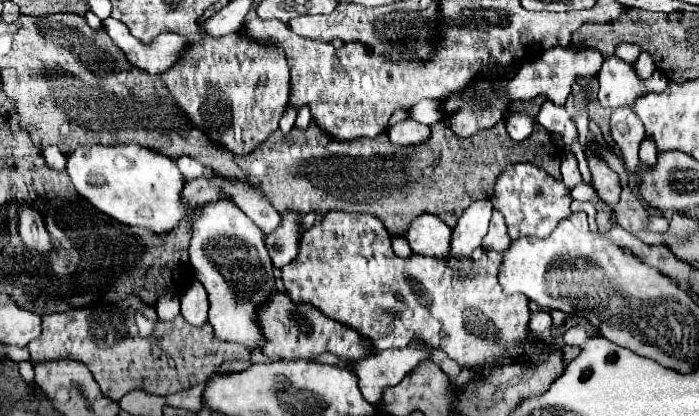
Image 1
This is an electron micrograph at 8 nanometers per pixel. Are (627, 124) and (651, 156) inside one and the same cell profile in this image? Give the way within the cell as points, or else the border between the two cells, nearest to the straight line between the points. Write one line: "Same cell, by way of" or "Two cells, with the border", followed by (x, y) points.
Two cells, with the border (642, 166), (640, 163), (638, 153), (640, 150), (640, 145), (643, 143), (643, 140), (646, 137)

